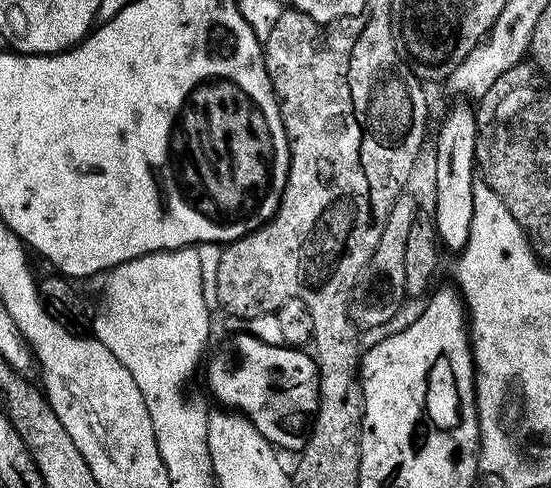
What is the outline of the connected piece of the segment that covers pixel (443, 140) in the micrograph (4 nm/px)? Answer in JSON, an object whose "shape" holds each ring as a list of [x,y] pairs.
{"shape":[[[454,105],[446,113],[438,138],[434,141],[434,209],[432,216],[438,240],[453,251],[460,251],[468,243],[472,227],[472,183],[476,180],[476,131],[478,114],[475,106]]]}

